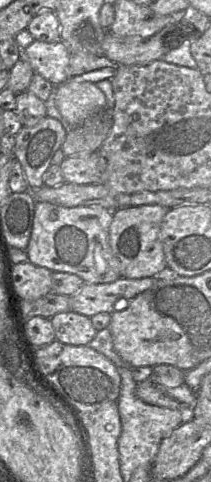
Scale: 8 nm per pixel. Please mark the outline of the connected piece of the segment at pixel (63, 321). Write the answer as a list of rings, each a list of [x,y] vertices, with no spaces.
[[[61,312],[50,318],[55,340],[73,346],[86,346],[96,336],[91,318],[77,312]]]

